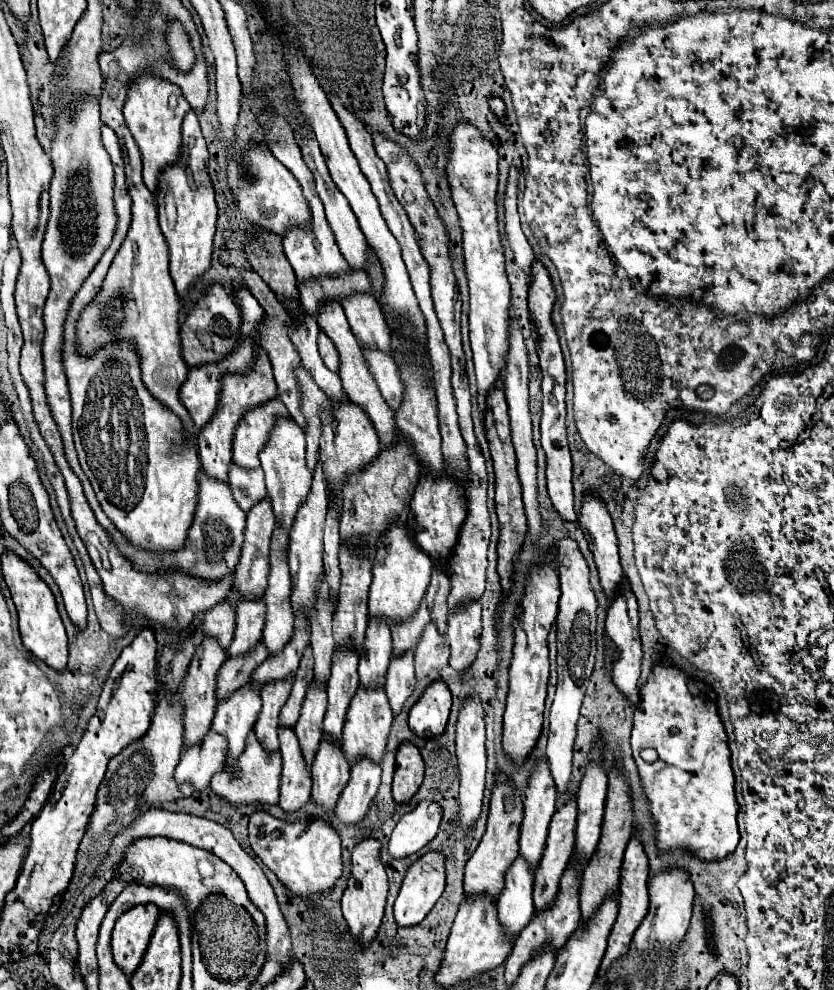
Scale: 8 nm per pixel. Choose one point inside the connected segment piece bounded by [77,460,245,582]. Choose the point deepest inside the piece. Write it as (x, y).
(213, 550)

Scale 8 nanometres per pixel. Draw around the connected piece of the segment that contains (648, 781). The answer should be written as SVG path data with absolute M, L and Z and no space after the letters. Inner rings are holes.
M657 664L641 688L641 712L635 712L631 748L655 822L657 850L685 850L701 862L727 858L739 844L739 804L733 792L735 778L729 764L727 734L709 686L687 678L669 664ZM645 748L657 750L659 760L651 764L641 760L639 752Z

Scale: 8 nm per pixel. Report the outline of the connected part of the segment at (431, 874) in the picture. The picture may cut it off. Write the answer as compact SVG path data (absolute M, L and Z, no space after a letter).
M427 852L415 860L401 884L395 900L395 920L399 926L417 926L435 906L445 888L445 858L439 852Z

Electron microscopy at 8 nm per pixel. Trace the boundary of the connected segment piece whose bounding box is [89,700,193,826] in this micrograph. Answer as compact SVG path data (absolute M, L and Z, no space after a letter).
M159 700L147 734L129 744L129 748L125 748L117 758L109 762L105 780L101 782L97 792L97 802L89 826L109 826L113 824L113 820L133 814L143 806L189 798L193 794L193 788L189 786L181 788L175 784L173 778L181 750L183 750L181 708L177 708L177 700L173 700L173 704L165 704L165 700Z

